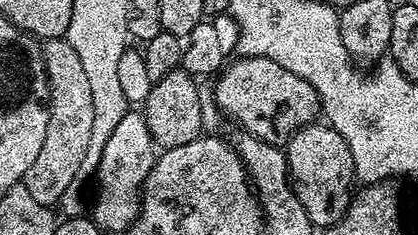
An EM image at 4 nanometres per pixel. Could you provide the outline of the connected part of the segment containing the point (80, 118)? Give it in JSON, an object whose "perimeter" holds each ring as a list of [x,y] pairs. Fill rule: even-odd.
{"perimeter":[[[58,40],[53,46],[54,59],[45,63],[50,119],[40,156],[36,156],[24,179],[32,197],[48,207],[61,203],[64,192],[68,192],[68,184],[72,184],[80,160],[84,158],[84,152],[88,152],[88,140],[92,137],[92,88],[88,84],[84,64],[80,64],[80,56],[76,56],[76,48],[72,48],[70,42]]]}

